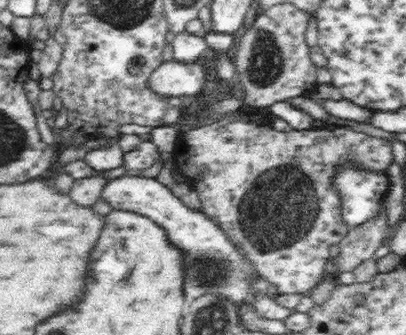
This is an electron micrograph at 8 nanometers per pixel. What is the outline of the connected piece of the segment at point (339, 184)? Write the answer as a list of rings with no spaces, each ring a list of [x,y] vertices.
[[[345,168],[336,177],[335,187],[343,195],[343,219],[353,228],[371,218],[379,208],[380,200],[389,190],[387,174],[367,173]]]

